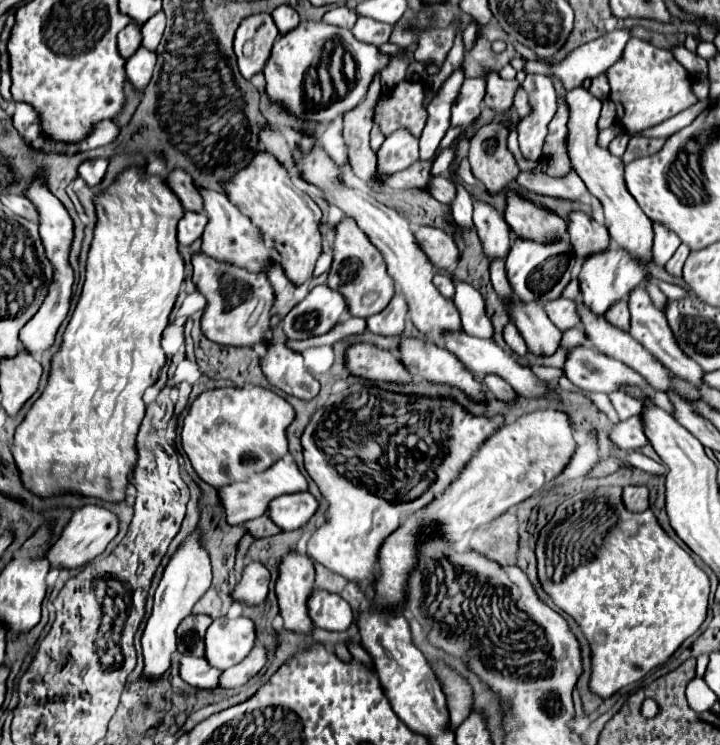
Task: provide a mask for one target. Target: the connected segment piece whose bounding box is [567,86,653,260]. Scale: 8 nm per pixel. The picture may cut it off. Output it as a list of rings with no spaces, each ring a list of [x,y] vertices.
[[[577,86],[571,92],[567,92],[567,104],[569,104],[569,136],[567,136],[567,150],[569,160],[573,164],[573,170],[579,174],[579,178],[585,182],[589,192],[599,198],[605,210],[605,226],[609,230],[611,240],[617,246],[623,246],[625,250],[633,252],[641,260],[651,260],[651,246],[653,246],[653,230],[651,220],[643,214],[639,204],[633,200],[629,190],[625,188],[623,180],[623,162],[621,158],[609,154],[609,150],[601,148],[597,144],[597,120],[601,112],[601,100],[589,94],[587,88]]]

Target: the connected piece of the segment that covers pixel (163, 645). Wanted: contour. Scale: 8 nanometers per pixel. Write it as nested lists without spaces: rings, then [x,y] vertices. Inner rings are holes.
[[[195,530],[173,554],[169,560],[165,574],[157,586],[155,592],[155,604],[153,604],[153,614],[147,620],[147,626],[141,636],[141,648],[143,648],[143,678],[151,684],[161,680],[161,676],[169,670],[171,658],[177,650],[177,636],[175,630],[179,622],[191,614],[195,602],[207,592],[211,584],[211,564],[207,558],[207,552],[203,550],[199,542],[199,532]]]

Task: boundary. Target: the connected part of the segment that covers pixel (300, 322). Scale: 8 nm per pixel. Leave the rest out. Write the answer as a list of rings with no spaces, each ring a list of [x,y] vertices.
[[[315,286],[283,318],[283,330],[291,340],[319,336],[333,328],[345,312],[345,298],[329,286]]]

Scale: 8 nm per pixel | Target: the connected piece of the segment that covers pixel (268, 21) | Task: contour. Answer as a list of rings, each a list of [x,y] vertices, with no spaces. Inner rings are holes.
[[[251,14],[239,24],[235,34],[235,56],[243,78],[249,80],[263,70],[277,36],[279,30],[271,14]]]

